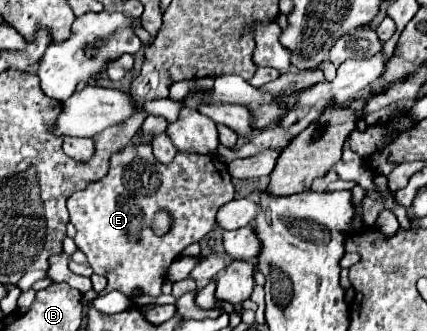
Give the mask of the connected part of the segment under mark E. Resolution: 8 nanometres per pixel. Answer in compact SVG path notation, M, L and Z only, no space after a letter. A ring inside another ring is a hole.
M130 144L122 154L114 154L114 158L110 158L110 174L106 174L106 178L68 198L70 222L78 230L74 242L88 256L94 274L102 274L108 280L108 286L100 292L100 296L106 296L112 290L118 290L128 298L132 298L136 290L140 290L140 294L144 296L160 296L170 264L182 254L188 244L198 242L218 226L216 212L220 210L220 206L234 200L234 194L236 190L232 184L232 176L218 156L178 152L174 162L166 166L154 158L150 146ZM160 210L168 212L172 222L170 230L162 236L154 234L152 230L152 218Z

